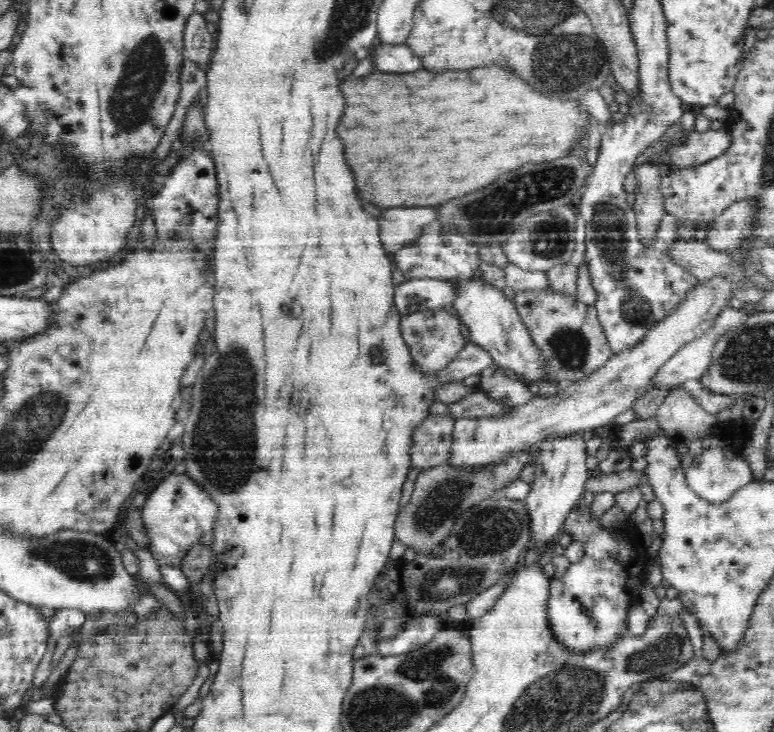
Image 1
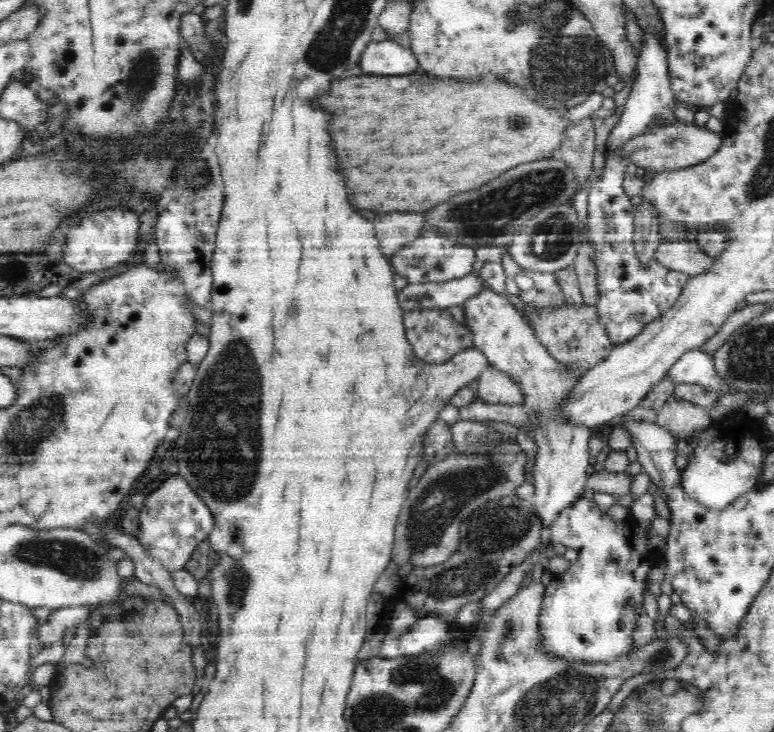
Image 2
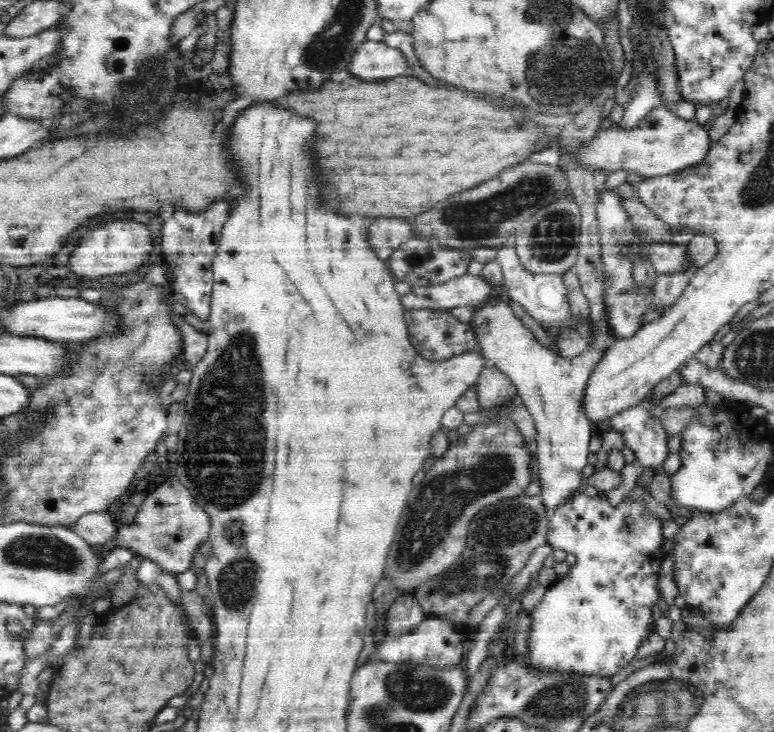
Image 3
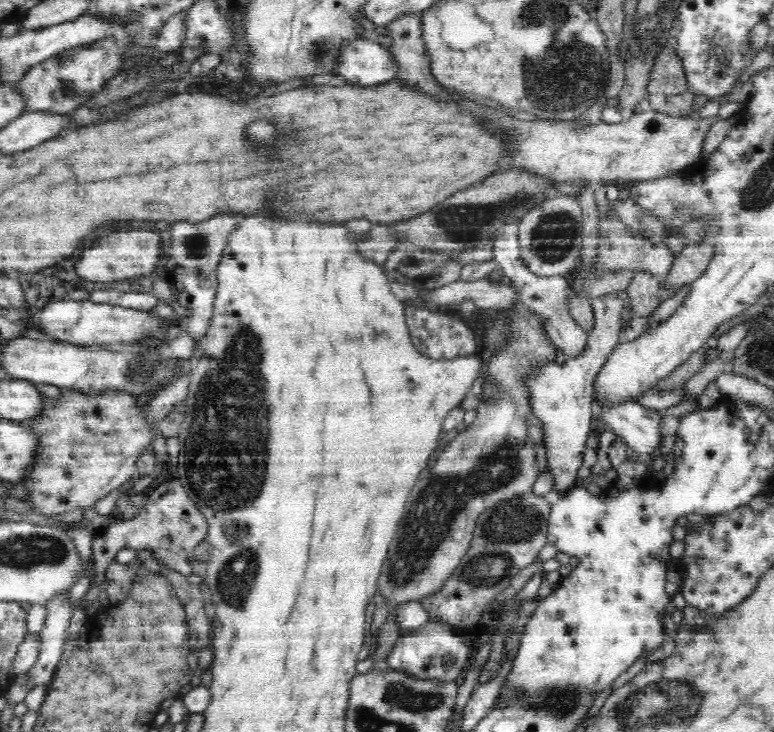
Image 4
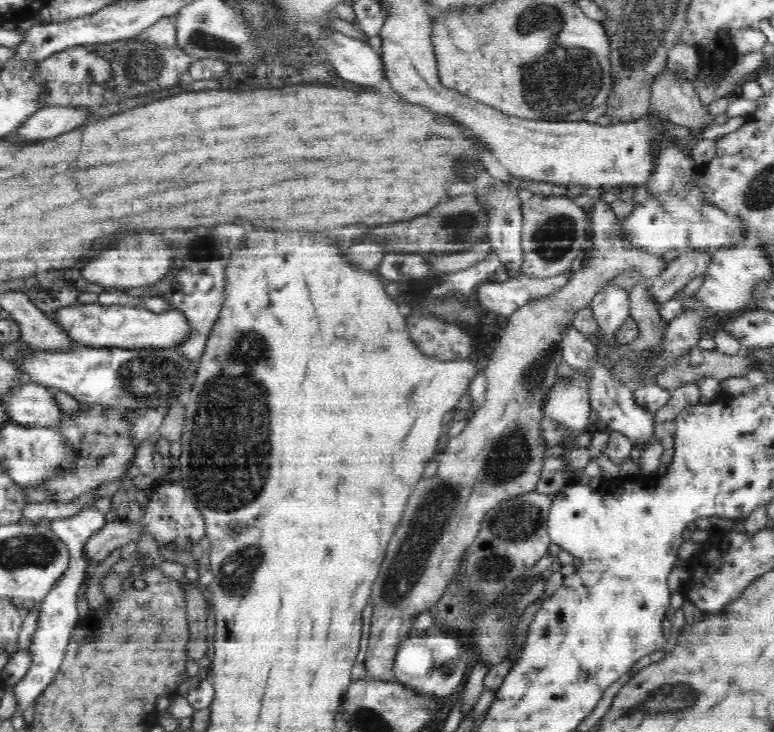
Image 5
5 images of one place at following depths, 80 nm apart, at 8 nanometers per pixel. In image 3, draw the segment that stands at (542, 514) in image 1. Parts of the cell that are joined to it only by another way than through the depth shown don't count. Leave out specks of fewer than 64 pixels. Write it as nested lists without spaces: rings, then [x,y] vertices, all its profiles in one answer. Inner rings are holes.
[[[506,297],[484,301],[480,306],[474,305],[469,321],[486,366],[494,366],[510,378],[534,420],[534,445],[539,467],[537,481],[542,484],[539,496],[550,514],[571,500],[582,486],[583,469],[587,465],[592,440],[592,422],[585,415],[584,409],[585,388],[605,350],[615,341],[605,308],[604,305],[602,309],[593,310],[590,314],[594,322],[594,330],[590,334],[590,350],[574,358],[562,358],[540,344],[514,315],[510,300]]]

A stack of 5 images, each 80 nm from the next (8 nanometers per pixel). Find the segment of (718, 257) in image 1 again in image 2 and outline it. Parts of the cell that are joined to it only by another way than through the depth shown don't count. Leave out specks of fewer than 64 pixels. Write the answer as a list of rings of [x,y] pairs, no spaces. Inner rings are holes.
[[[664,240],[654,254],[654,260],[663,268],[680,271],[691,277],[703,274],[716,257],[700,251],[695,241]]]

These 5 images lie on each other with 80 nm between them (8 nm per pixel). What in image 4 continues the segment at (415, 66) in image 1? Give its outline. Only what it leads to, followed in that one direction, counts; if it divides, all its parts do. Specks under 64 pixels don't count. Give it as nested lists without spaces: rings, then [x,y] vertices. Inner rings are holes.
[[[356,39],[342,46],[342,56],[338,62],[337,73],[344,76],[347,84],[356,86],[378,86],[396,80],[395,66],[387,47],[372,39]]]

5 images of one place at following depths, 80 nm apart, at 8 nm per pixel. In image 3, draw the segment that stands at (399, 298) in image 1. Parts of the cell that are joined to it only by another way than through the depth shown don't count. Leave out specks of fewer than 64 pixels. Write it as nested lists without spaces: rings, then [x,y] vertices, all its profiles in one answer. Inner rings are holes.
[[[466,273],[460,278],[454,278],[439,285],[428,285],[412,287],[410,292],[401,296],[401,303],[407,309],[430,309],[430,310],[451,310],[457,306],[475,305],[480,306],[484,301],[505,298],[503,289],[496,288],[483,276],[470,275]]]

